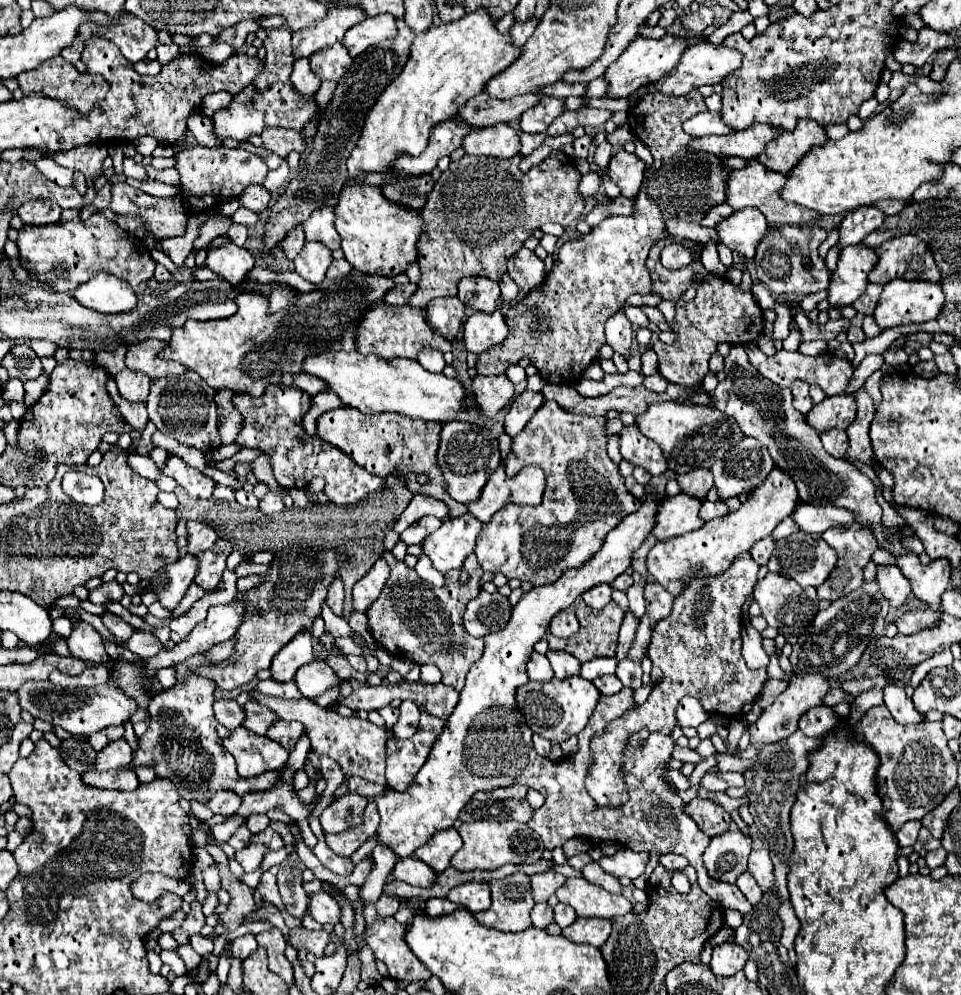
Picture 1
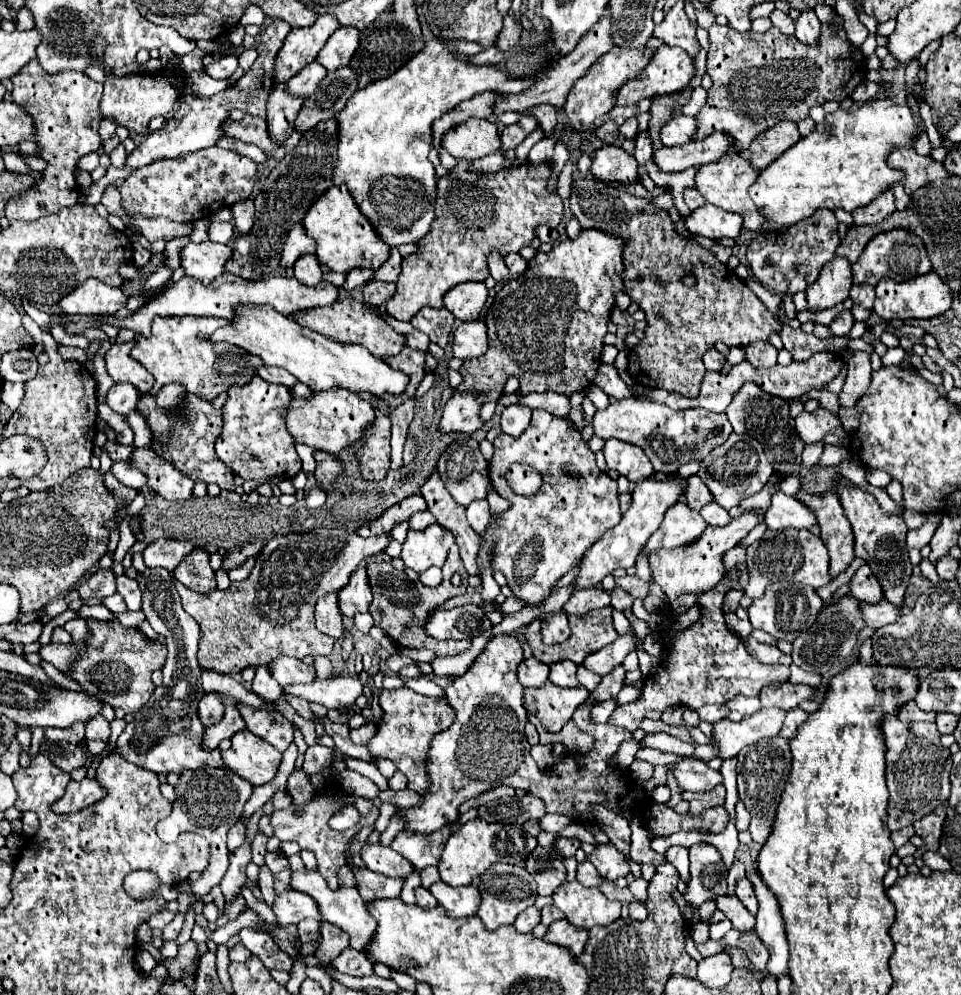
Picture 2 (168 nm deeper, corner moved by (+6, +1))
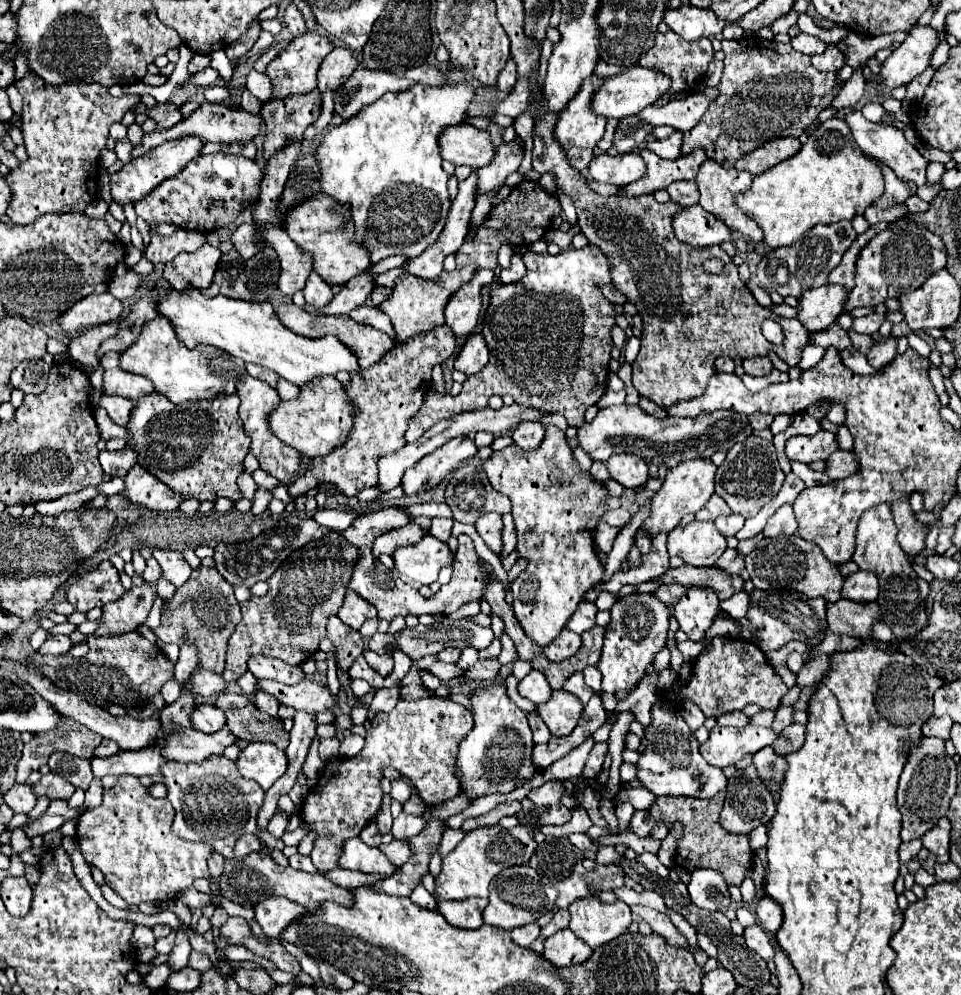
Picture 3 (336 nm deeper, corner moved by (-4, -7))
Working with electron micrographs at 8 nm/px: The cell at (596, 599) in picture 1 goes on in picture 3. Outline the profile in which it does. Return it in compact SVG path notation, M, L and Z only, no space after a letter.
M579 602L577 610L573 612L571 620L567 622L567 630L571 632L577 632L577 634L583 634L585 630L593 628L595 626L595 614L597 614L597 606L591 604L591 602Z

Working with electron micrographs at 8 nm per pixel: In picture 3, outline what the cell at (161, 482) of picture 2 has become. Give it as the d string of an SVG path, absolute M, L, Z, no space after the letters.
M135 464L127 478L125 478L125 500L135 504L135 506L145 506L149 510L157 512L167 512L167 510L177 510L181 504L179 494L173 490L167 490L163 482L159 482L153 474L147 474L139 464Z

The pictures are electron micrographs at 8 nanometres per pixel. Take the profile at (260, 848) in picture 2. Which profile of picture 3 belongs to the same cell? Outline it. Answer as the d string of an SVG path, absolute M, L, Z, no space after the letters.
M277 810L277 812L275 812L275 816L269 820L267 830L269 830L273 836L281 838L287 826L289 826L289 814L287 814L287 812L283 812L283 810Z

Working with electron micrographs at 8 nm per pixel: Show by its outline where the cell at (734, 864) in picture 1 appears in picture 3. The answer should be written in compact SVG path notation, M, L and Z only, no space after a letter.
M695 870L689 880L689 896L697 908L725 912L731 904L727 884L715 870Z

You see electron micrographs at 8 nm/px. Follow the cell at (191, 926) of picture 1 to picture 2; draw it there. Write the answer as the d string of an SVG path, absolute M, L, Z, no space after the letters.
M177 912L175 918L163 928L163 940L175 940L183 928L183 922L185 922L185 914Z

